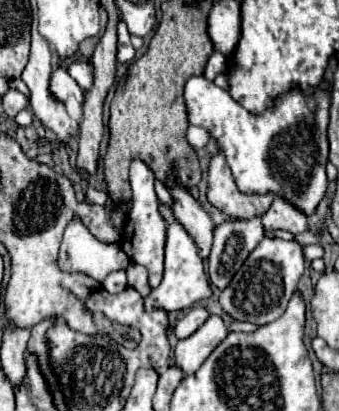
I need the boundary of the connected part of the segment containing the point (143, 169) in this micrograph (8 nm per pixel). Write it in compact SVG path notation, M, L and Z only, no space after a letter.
M135 159L131 163L131 171L129 171L129 181L131 181L131 189L133 189L133 209L129 213L127 225L123 229L121 235L121 249L131 257L131 261L141 263L147 267L149 271L149 285L157 287L161 283L163 277L163 247L165 247L165 225L163 225L163 217L159 217L157 211L157 195L155 195L155 187L153 187L153 171L139 159Z

